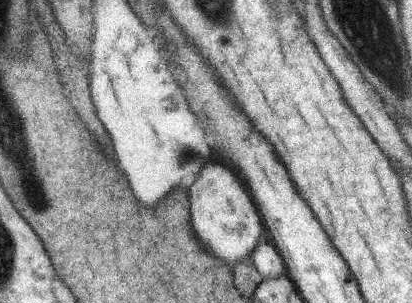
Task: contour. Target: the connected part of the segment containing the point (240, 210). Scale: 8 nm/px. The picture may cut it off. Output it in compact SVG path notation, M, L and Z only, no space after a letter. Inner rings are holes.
M214 161L208 163L196 179L188 183L193 231L199 235L207 251L225 263L239 263L252 255L260 244L266 226L243 179Z

